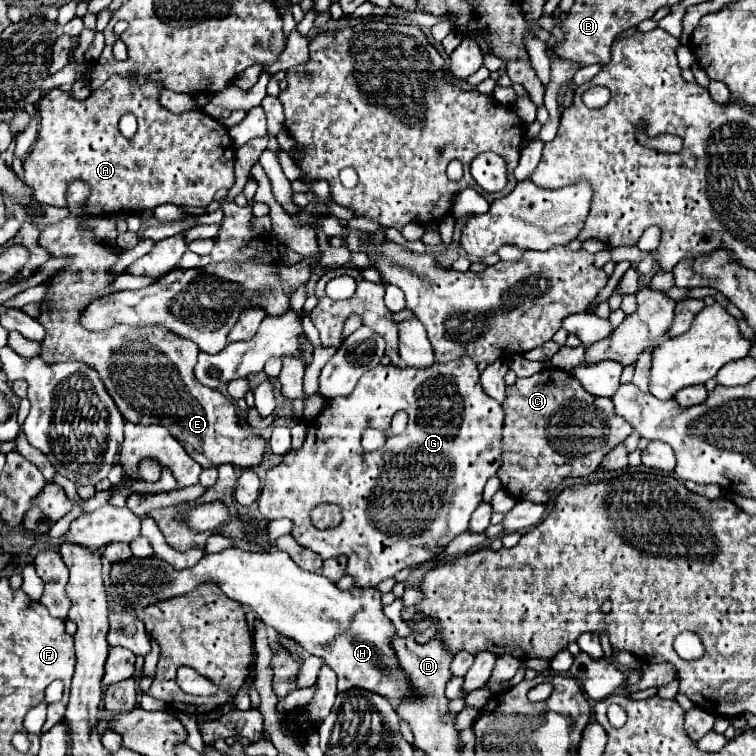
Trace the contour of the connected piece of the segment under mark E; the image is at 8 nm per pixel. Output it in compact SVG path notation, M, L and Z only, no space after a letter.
M74 181L68 189L70 217L56 225L48 225L40 235L40 245L46 247L54 257L72 257L72 263L52 279L52 285L44 297L50 307L44 307L38 319L46 329L46 337L42 341L42 359L46 363L78 359L92 365L100 373L100 379L104 381L126 421L142 425L166 425L170 433L184 445L188 455L204 469L222 463L230 463L238 469L256 467L264 457L266 441L250 433L248 425L238 419L236 407L226 395L196 381L194 365L200 351L196 343L182 339L162 327L116 325L98 333L80 327L80 313L96 297L112 293L108 285L114 277L106 273L110 265L116 263L120 253L116 247L98 243L90 231L78 227L76 217L82 215L80 205L84 205L88 193L90 187L86 183Z

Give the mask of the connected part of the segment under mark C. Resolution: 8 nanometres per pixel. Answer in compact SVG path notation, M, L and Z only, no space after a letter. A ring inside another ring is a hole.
M544 367L540 373L532 377L522 377L514 385L506 387L504 409L504 433L502 433L502 465L496 477L502 483L502 489L514 497L516 501L536 501L546 503L548 491L556 489L564 477L580 477L592 473L602 457L622 443L632 425L628 425L622 417L612 411L612 401L608 397L596 397L584 391L580 381L576 381L570 373L554 367Z

